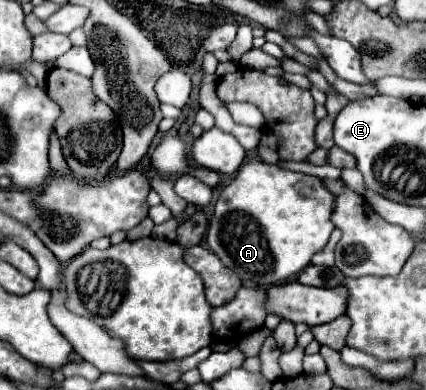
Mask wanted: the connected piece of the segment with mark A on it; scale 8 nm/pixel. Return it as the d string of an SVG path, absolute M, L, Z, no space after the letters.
M252 160L246 162L238 170L236 178L220 192L206 232L206 244L222 260L222 264L236 272L240 278L248 278L258 286L280 284L306 268L312 254L316 254L328 242L334 230L334 224L330 220L332 208L334 196L324 188L320 178L284 170L278 164Z

